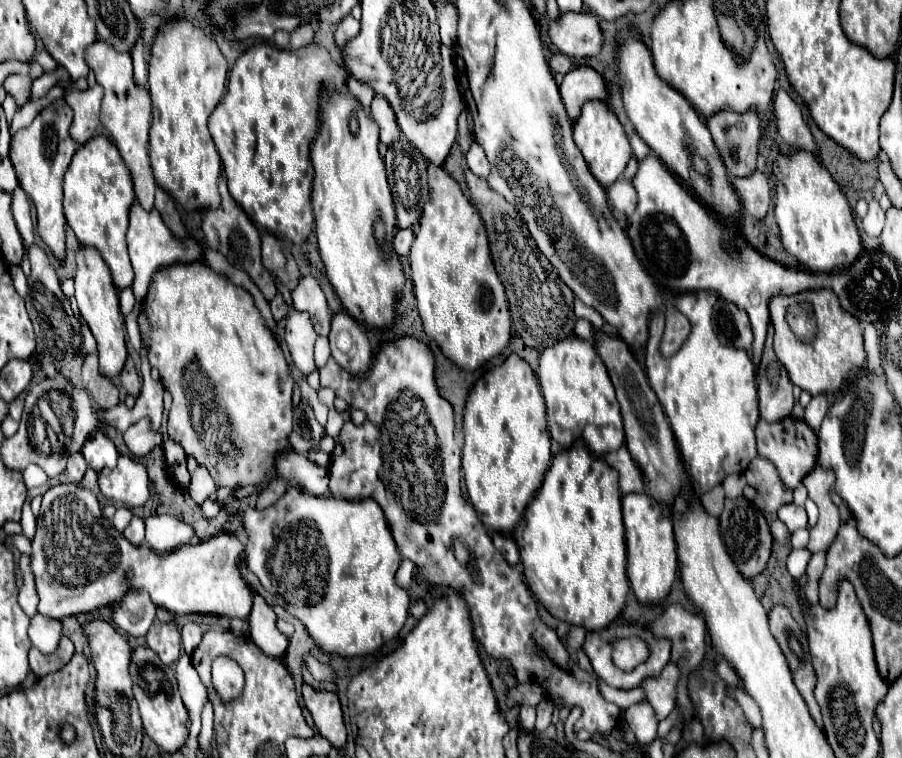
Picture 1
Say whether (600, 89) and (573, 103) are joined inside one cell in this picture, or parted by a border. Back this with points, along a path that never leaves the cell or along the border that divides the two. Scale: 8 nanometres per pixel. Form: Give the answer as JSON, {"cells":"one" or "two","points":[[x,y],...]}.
{"cells":"one","points":[[579,88]]}

